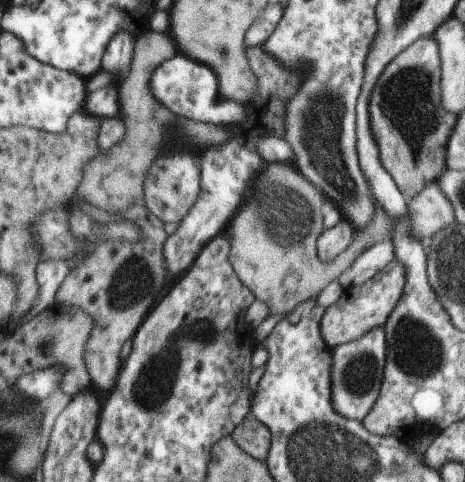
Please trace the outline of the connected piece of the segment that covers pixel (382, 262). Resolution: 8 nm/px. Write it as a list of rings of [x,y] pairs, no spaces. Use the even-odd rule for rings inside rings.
[[[380,241],[372,247],[368,247],[366,251],[362,251],[361,257],[338,278],[338,281],[343,285],[344,290],[368,282],[374,275],[380,274],[395,259],[396,247],[394,243]]]

